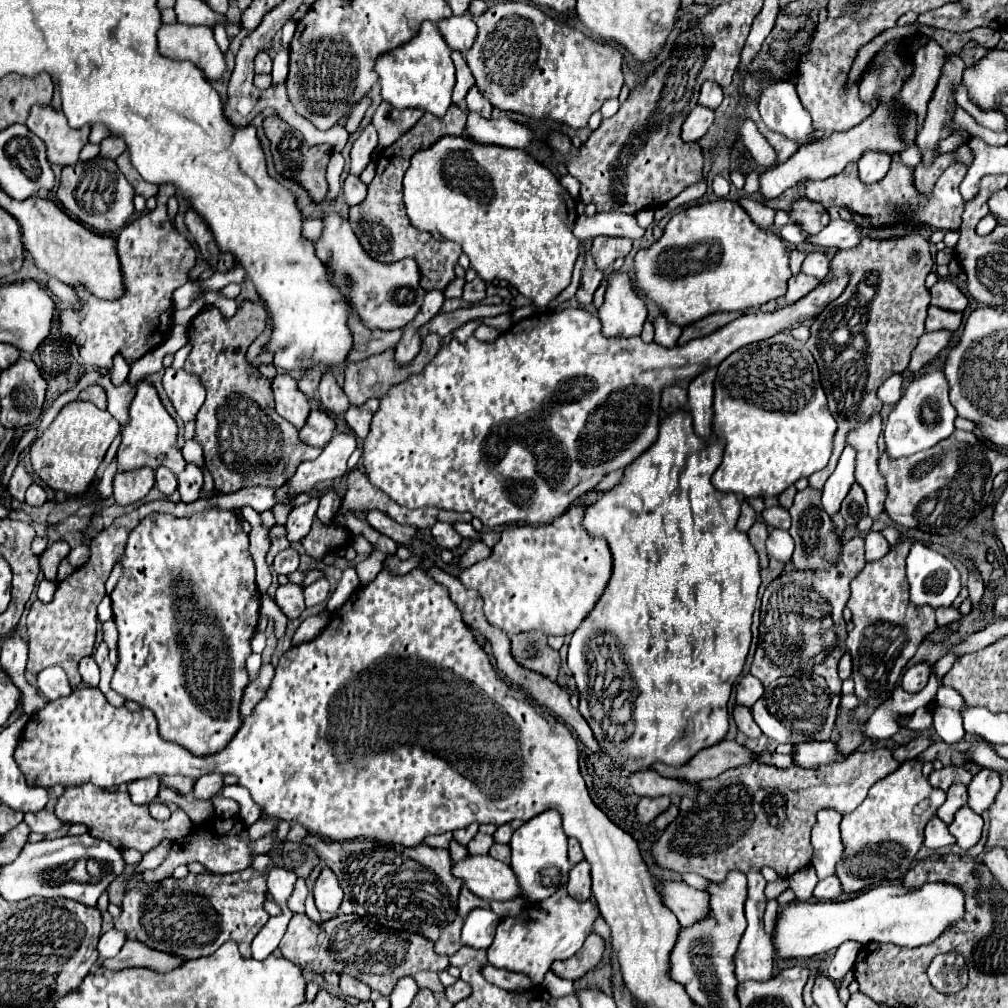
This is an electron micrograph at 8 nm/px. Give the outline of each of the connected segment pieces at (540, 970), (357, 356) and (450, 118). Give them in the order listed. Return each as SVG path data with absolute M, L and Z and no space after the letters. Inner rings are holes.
M558 888L554 896L534 906L526 906L516 918L500 920L496 938L486 950L488 962L496 968L526 974L532 984L538 986L542 984L544 974L550 970L550 964L554 960L566 960L582 948L586 936L594 932L596 918L600 918L600 912L592 900L578 902L566 892L566 888Z
M354 314L348 316L348 328L354 338L352 350L348 352L348 362L358 362L372 354L394 348L398 344L398 340L402 338L402 330L390 330L390 332L374 330L374 332L370 332L362 322L358 322L358 318L354 318Z
M454 104L442 118L426 112L418 120L418 124L412 130L408 130L398 142L380 150L380 156L376 160L376 176L368 186L366 200L350 208L350 226L358 236L366 254L384 264L414 258L420 270L420 284L424 290L442 292L448 286L448 282L454 280L454 266L458 262L458 256L462 254L462 248L460 244L450 240L436 240L428 232L416 230L408 222L402 202L402 178L406 174L406 168L410 166L410 156L414 156L414 152L420 152L420 148L430 148L430 144L438 142L442 136L460 136L464 132L464 126L466 126L466 114Z

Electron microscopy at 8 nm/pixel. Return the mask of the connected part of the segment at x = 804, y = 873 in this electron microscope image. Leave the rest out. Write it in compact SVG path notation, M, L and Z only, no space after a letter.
M806 866L804 870L798 870L788 880L790 880L790 888L794 890L796 899L799 901L807 901L812 898L814 888L818 884L818 876L816 876L812 866Z

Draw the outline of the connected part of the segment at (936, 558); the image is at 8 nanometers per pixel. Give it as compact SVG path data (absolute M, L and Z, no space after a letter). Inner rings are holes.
M914 542L910 554L908 554L908 566L906 566L906 572L908 572L908 582L910 582L910 600L916 604L916 606L932 606L932 608L938 608L938 606L950 606L954 602L954 598L960 594L960 578L958 578L958 570L954 568L954 564L942 556L940 552L936 550L930 550L928 546L920 544L920 542Z

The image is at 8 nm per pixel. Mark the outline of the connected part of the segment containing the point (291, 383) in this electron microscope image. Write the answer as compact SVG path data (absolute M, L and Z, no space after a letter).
M278 374L272 380L272 394L276 392L276 400L274 400L274 410L288 420L294 428L302 428L308 414L310 414L310 406L306 396L298 390L298 384L294 378L290 378L288 374Z

